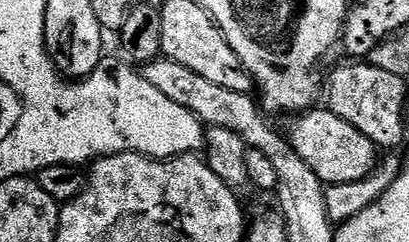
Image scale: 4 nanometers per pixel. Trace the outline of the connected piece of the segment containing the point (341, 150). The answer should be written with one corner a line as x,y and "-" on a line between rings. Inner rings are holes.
309,109
299,116
300,119
292,127
290,142
298,157
314,169
316,176
325,185
356,181
371,173
378,162
378,148
366,137
366,133
358,133
350,121
342,121
334,112
327,109

